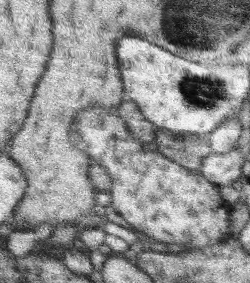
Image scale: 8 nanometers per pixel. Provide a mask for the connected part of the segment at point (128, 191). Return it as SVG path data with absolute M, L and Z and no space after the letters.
M95 108L89 110L89 114L81 114L77 120L77 130L73 130L73 142L77 142L83 150L89 150L93 160L111 172L114 208L143 236L167 244L184 244L188 248L205 248L223 242L230 231L227 230L230 214L227 214L228 203L219 196L217 186L199 172L182 167L160 152L143 150L141 141L132 134L129 123L121 115L111 114L105 108Z

